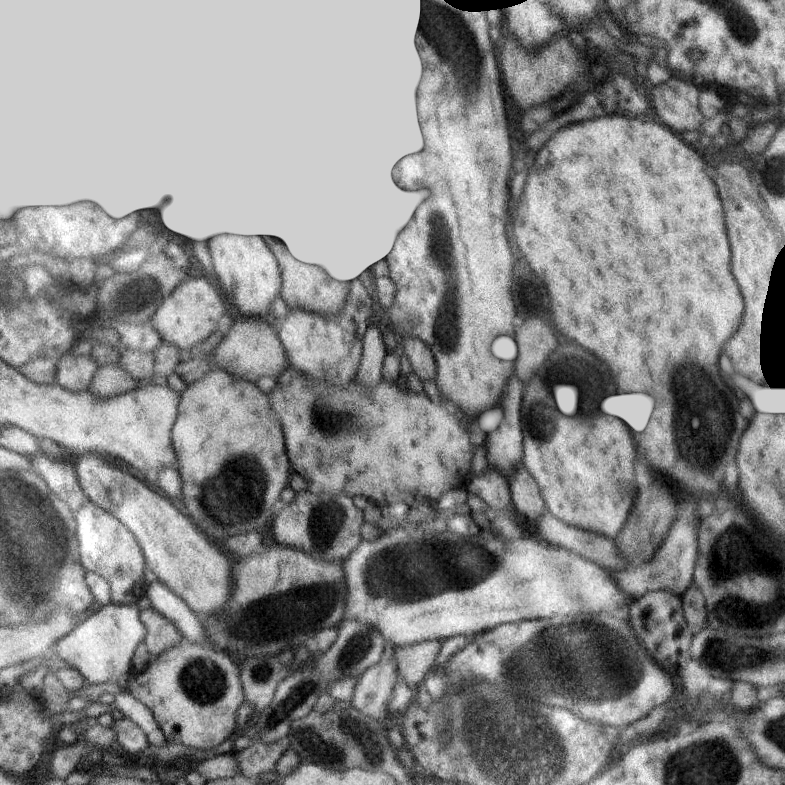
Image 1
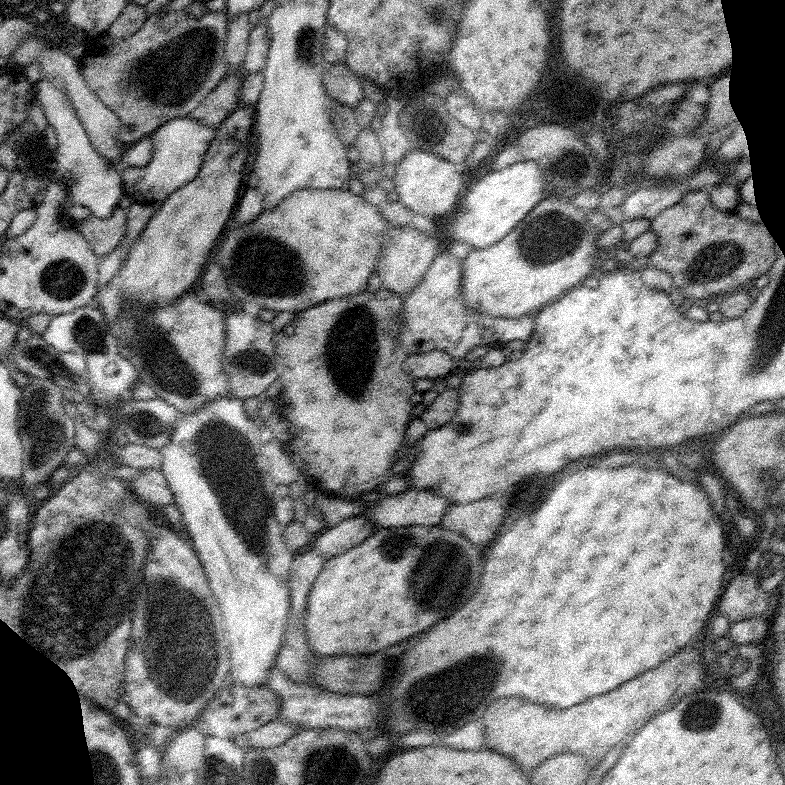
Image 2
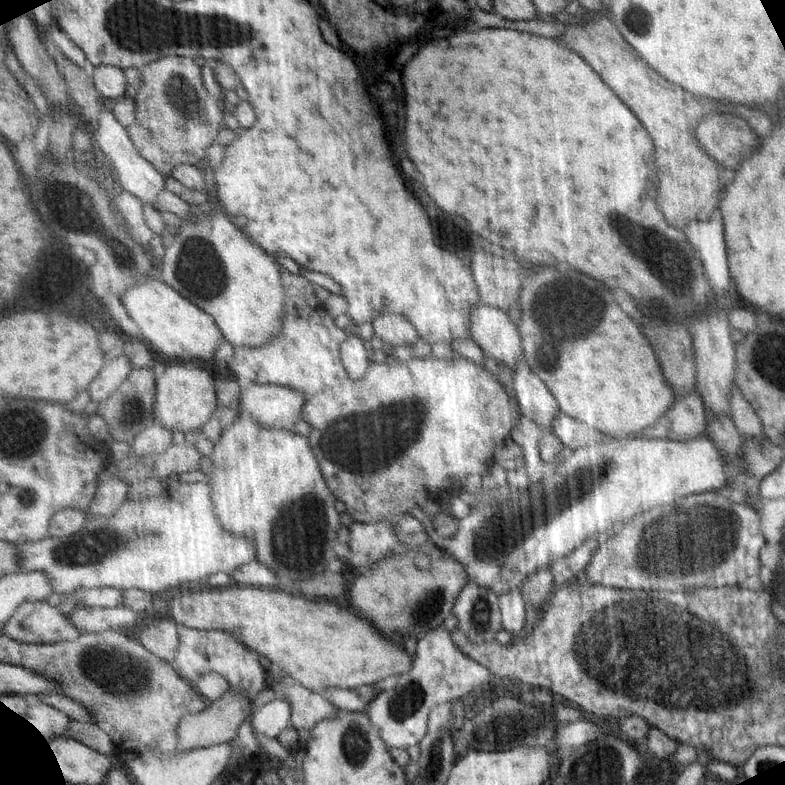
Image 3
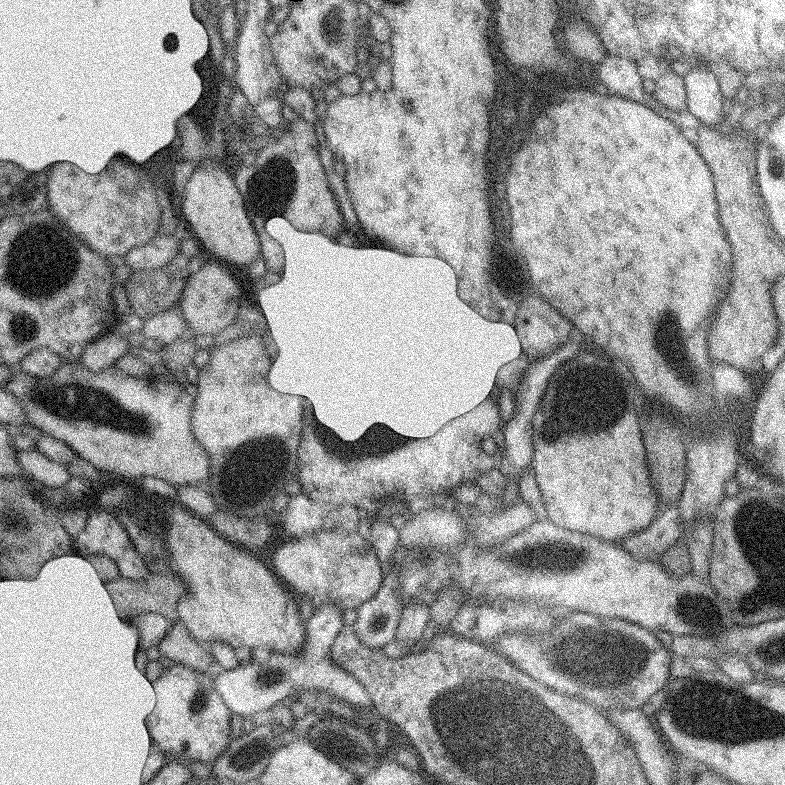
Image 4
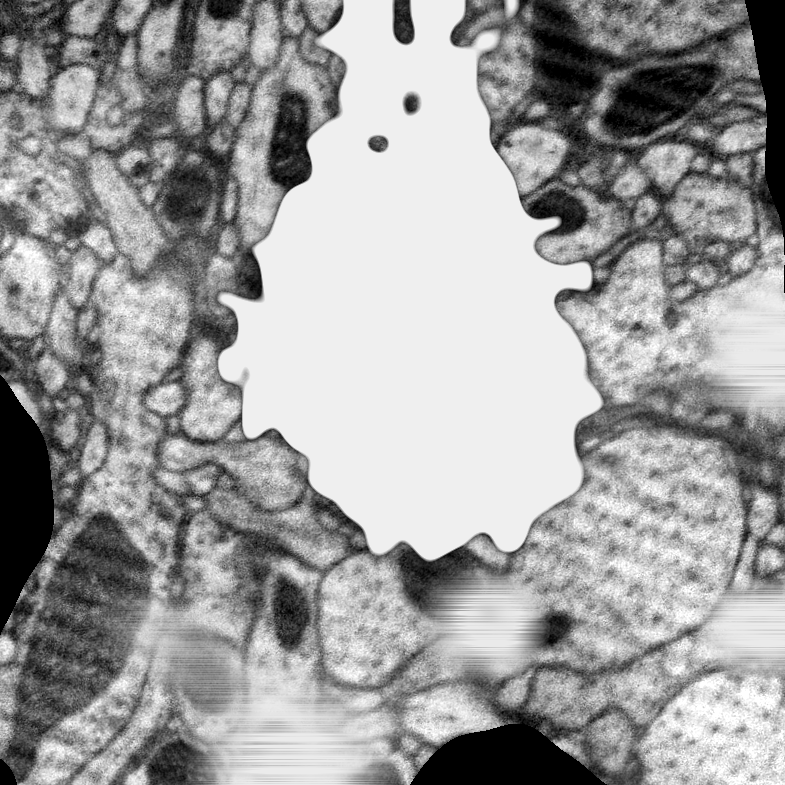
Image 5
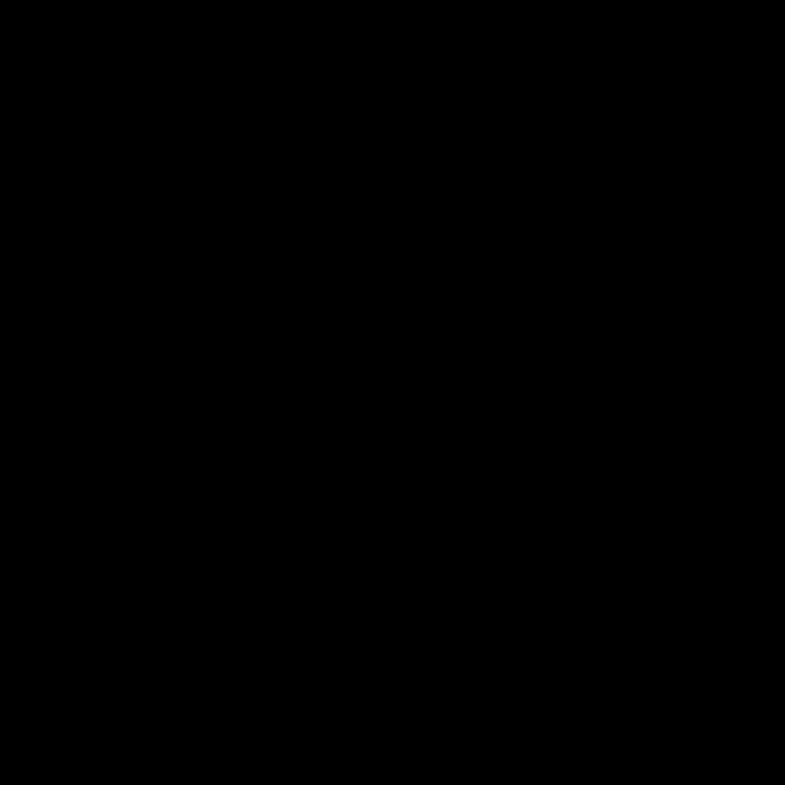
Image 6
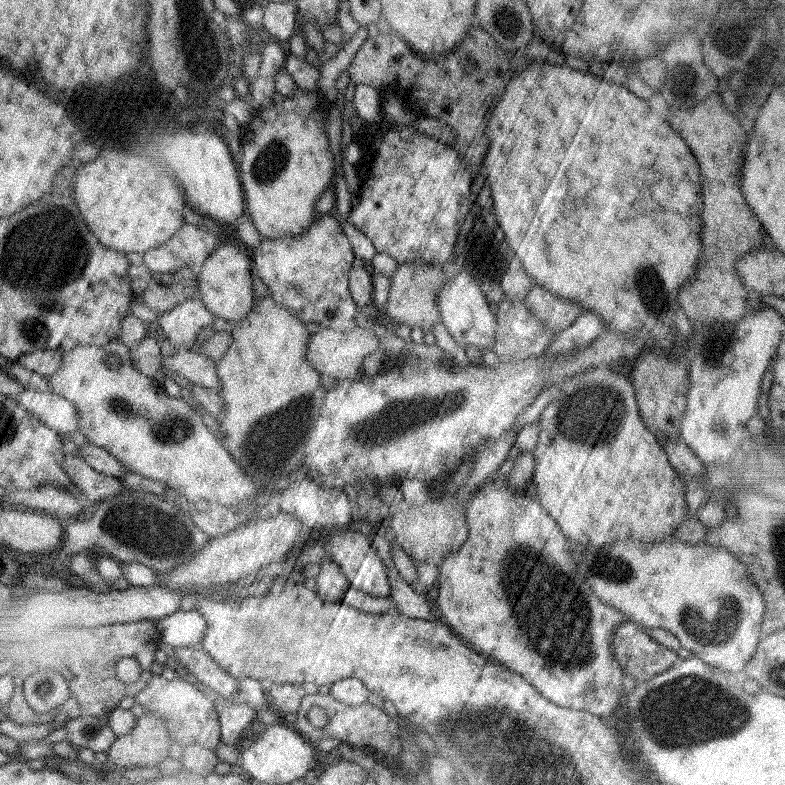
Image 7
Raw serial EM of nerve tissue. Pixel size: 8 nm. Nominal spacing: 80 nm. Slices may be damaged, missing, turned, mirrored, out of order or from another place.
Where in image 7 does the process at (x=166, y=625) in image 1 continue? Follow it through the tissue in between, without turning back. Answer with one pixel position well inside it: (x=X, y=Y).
(x=199, y=663)

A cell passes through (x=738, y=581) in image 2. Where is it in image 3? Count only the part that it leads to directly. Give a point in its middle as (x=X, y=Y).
(x=512, y=2)

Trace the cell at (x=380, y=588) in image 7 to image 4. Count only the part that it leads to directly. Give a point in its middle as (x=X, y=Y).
(x=329, y=566)

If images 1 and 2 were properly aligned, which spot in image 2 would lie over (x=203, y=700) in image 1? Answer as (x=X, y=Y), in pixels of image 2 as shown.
(x=49, y=282)

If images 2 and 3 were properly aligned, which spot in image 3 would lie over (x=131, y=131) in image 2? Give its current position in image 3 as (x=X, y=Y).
(x=194, y=705)

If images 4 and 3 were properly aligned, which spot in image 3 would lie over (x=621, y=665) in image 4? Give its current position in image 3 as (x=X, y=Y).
(x=718, y=535)

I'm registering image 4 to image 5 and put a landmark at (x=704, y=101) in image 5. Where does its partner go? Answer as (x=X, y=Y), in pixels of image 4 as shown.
(x=208, y=8)

